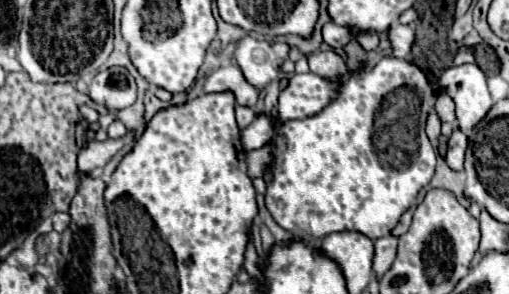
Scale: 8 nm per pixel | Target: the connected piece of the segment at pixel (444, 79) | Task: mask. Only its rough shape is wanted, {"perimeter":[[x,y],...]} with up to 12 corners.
{"perimeter":[[477,64],[441,74],[463,132],[493,106],[487,78]]}

